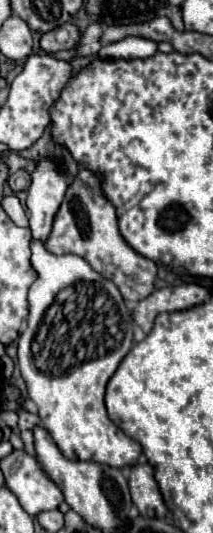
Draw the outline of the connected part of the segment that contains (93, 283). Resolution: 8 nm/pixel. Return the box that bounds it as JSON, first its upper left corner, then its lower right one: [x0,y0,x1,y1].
[17,240,141,468]

